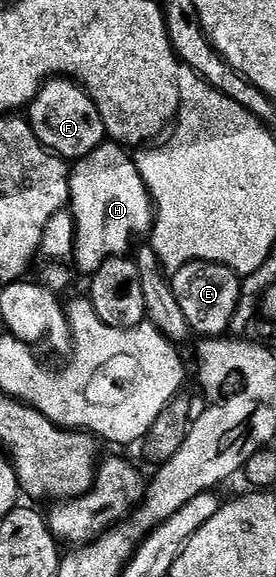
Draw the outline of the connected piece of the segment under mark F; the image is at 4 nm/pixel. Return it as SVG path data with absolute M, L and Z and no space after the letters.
M65 76L43 82L40 92L29 104L28 121L43 146L63 160L88 156L88 152L107 141L104 120L100 120L96 104L77 82Z

